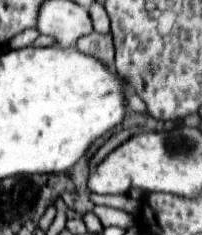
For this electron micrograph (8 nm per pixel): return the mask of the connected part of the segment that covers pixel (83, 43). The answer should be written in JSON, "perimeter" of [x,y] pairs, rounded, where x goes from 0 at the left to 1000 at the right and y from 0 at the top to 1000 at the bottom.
{"perimeter":[[[450,136],[431,153],[411,153],[381,179],[381,213],[450,230],[470,247],[490,247],[500,264],[559,281],[559,238],[569,238],[569,204],[559,204],[559,153],[550,145],[490,145],[490,136]]]}

